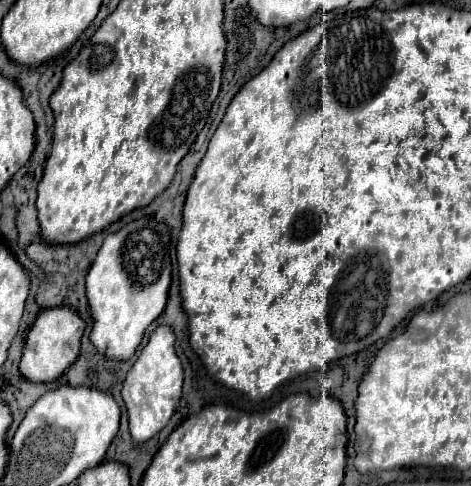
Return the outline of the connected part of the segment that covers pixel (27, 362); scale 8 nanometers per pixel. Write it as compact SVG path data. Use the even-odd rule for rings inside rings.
M70 306L42 310L26 336L20 360L20 372L28 378L28 382L52 382L60 378L78 358L82 334L84 334L84 322Z

